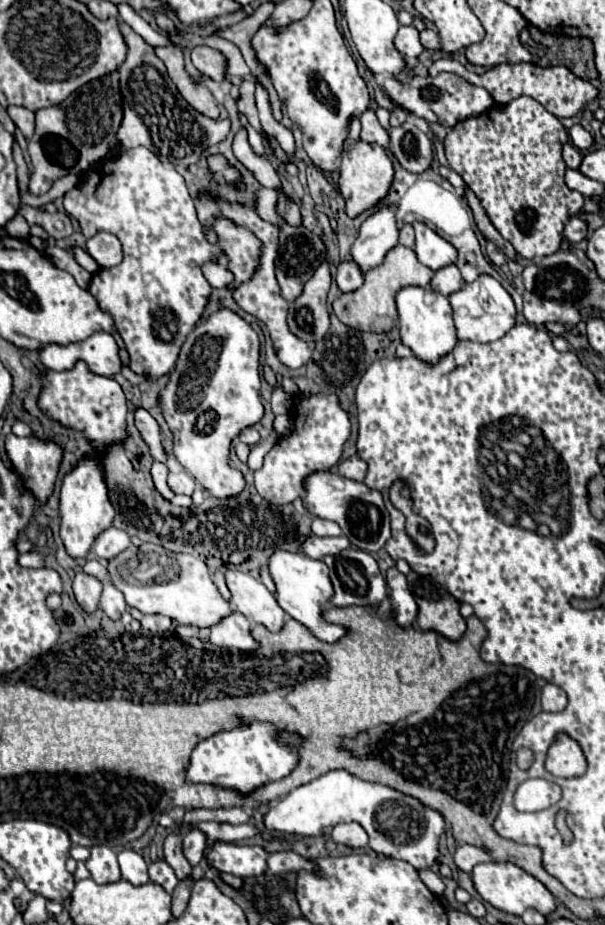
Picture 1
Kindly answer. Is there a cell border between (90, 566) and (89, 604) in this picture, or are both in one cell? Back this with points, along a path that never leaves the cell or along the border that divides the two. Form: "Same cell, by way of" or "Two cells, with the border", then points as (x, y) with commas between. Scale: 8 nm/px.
Two cells, with the border (82, 569), (85, 573), (88, 573), (89, 575), (94, 575), (95, 577), (98, 577), (102, 582), (104, 582)

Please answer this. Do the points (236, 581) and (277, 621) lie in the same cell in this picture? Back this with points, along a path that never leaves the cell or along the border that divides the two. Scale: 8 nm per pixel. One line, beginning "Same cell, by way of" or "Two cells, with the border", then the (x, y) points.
Same cell, by way of (261, 597)

